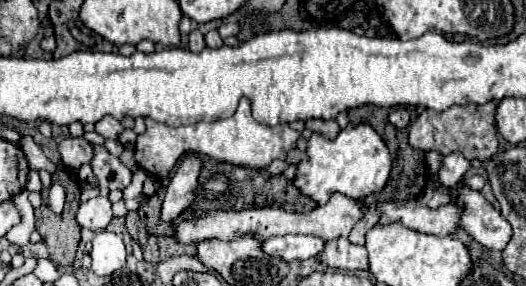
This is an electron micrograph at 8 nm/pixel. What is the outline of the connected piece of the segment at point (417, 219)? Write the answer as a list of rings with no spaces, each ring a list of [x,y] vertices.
[[[417,200],[409,202],[385,202],[381,204],[383,218],[381,224],[387,222],[401,222],[411,230],[435,236],[453,236],[461,228],[461,214],[463,208],[451,200],[435,210],[419,206]]]

